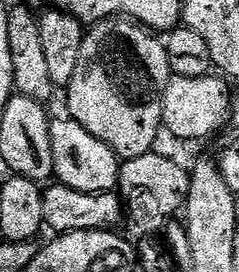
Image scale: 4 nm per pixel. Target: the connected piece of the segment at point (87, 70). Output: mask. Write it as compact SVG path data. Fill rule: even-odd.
M107 18L104 22L94 23L83 35L77 72L73 72L73 80L65 88L66 113L74 122L81 124L85 132L97 136L97 140L104 142L121 160L145 156L156 149L155 141L161 135L161 100L172 76L167 48L158 33L129 18Z

